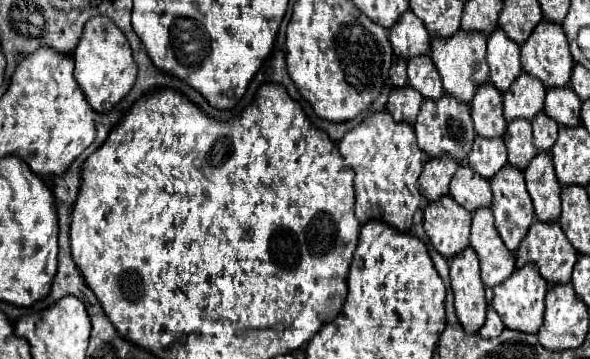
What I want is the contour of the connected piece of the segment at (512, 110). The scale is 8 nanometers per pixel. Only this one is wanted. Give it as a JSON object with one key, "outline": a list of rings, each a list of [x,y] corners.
{"outline":[[[522,73],[518,81],[504,93],[504,117],[506,121],[528,119],[532,121],[544,109],[546,87],[536,77]]]}

